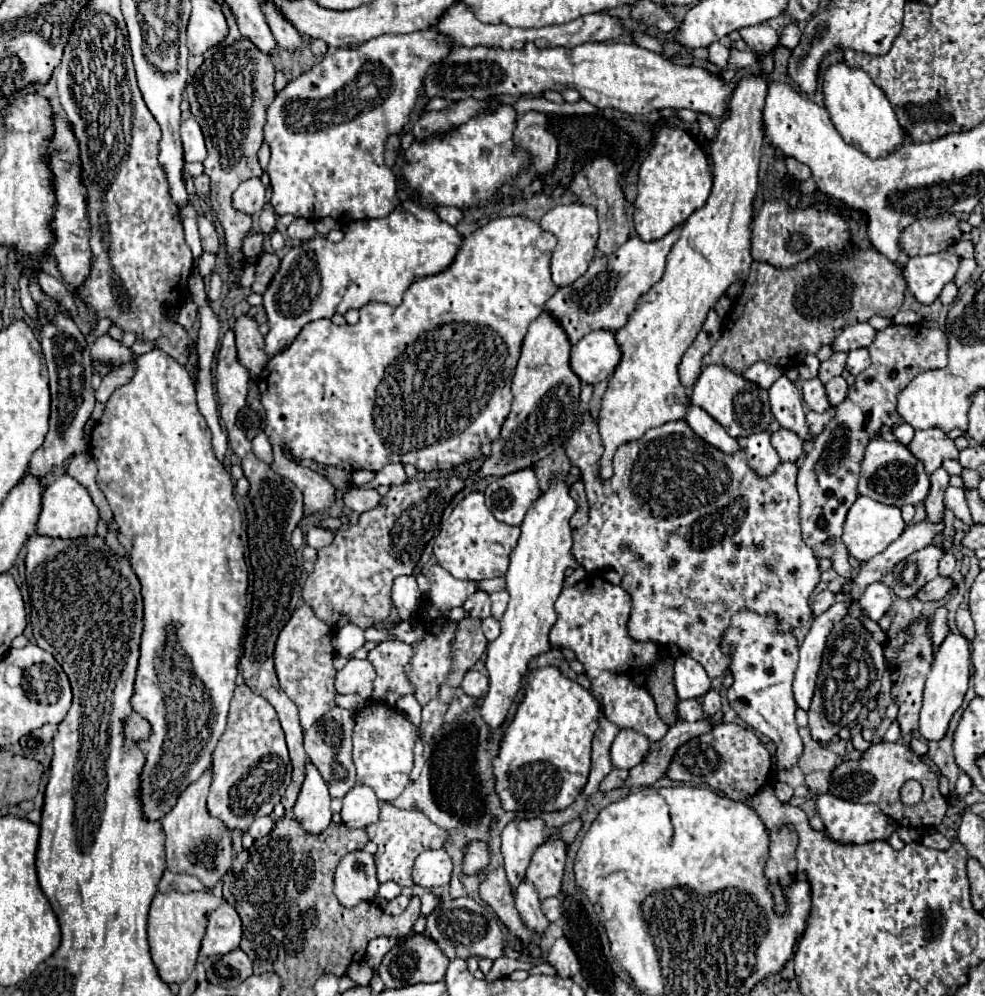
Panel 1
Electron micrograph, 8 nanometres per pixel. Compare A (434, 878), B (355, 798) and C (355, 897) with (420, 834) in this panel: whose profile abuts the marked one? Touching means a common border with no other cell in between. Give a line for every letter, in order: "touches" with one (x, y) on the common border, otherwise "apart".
A: touches (416, 859)
B: touches (378, 816)
C: touches (375, 870)

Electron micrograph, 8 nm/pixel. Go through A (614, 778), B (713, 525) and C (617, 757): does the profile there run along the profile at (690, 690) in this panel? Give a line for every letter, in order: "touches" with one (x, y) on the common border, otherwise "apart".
A: apart
B: touches (699, 663)
C: apart

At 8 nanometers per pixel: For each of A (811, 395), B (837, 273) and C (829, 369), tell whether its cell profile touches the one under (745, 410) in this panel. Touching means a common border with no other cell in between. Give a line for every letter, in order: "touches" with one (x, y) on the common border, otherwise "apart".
A: apart
B: touches (725, 365)
C: apart

